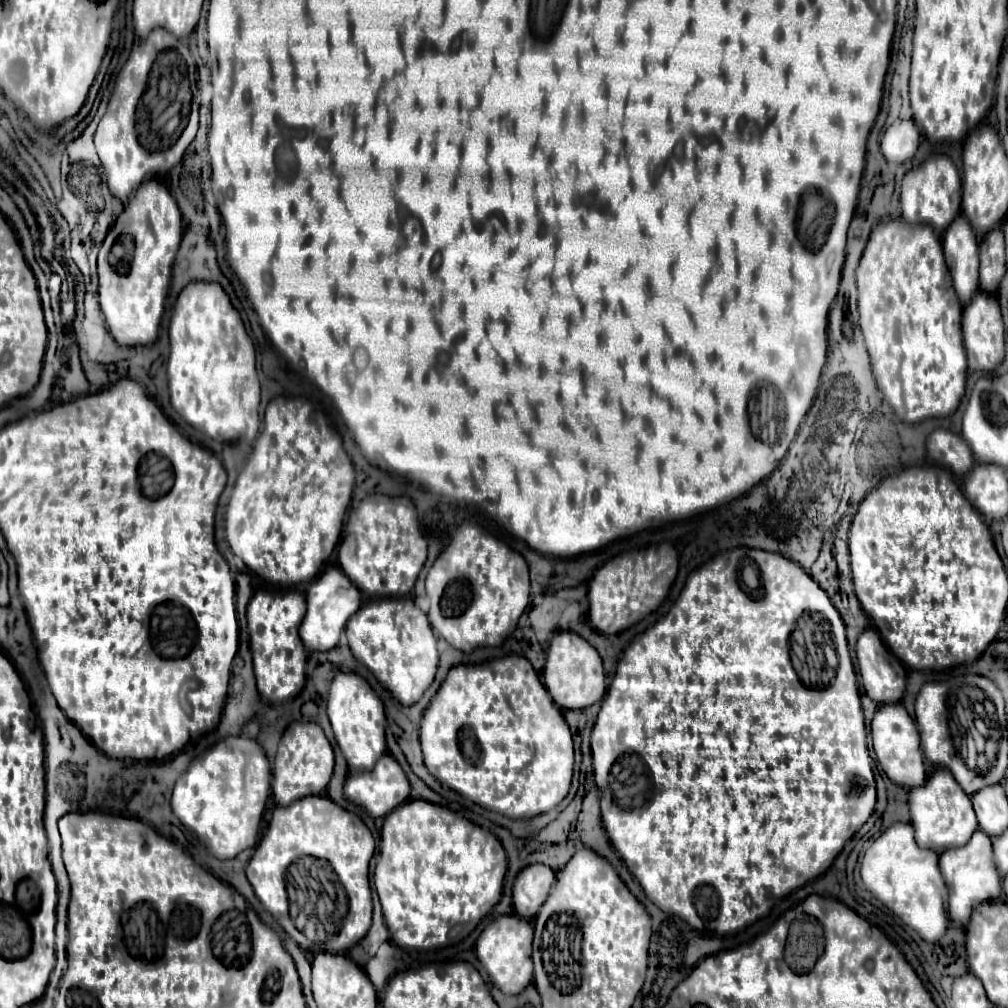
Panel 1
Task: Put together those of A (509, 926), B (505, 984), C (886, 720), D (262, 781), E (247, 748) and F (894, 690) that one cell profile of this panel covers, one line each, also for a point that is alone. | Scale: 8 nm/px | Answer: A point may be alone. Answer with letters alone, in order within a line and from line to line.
A B
C
D E
F

